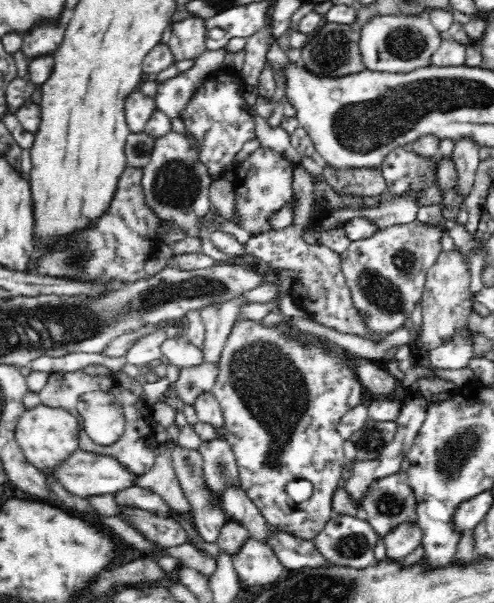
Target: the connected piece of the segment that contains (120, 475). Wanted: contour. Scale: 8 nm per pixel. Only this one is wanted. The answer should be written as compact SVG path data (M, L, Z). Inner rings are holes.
M77 449L71 456L58 466L58 481L63 488L75 496L76 499L86 500L90 496L101 496L101 494L117 494L138 485L138 478L142 475L135 474L129 470L117 458L95 452Z

